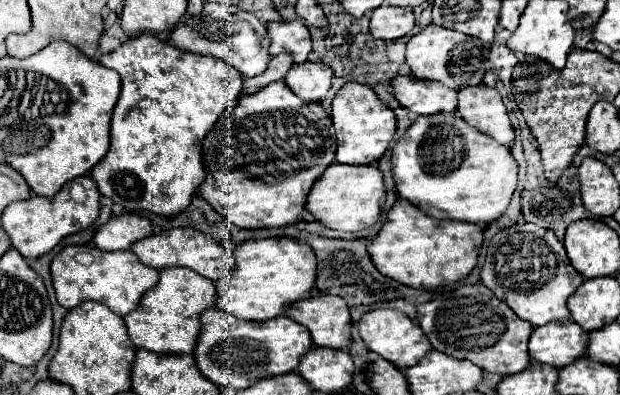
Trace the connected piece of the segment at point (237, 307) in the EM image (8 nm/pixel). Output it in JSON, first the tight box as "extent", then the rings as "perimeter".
{"extent":[215,237,315,321],"perimeter":[[[271,237],[255,241],[247,239],[233,251],[235,265],[229,273],[229,277],[223,277],[215,284],[216,307],[223,309],[243,321],[269,321],[273,317],[283,315],[299,297],[309,297],[311,287],[315,285],[315,253],[305,241],[289,239],[289,237]]]}

